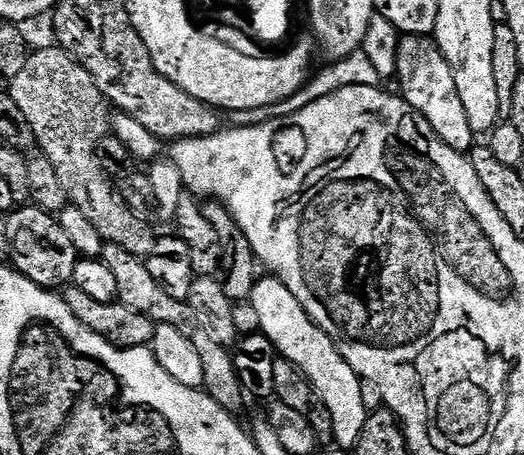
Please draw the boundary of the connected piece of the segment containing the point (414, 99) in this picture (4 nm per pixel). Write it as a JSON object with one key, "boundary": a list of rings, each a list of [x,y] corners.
{"boundary":[[[401,35],[395,79],[401,82],[400,94],[452,151],[468,153],[473,150],[475,132],[471,125],[467,125],[467,113],[463,110],[463,101],[459,101],[451,65],[443,57],[436,38],[428,35]]]}

